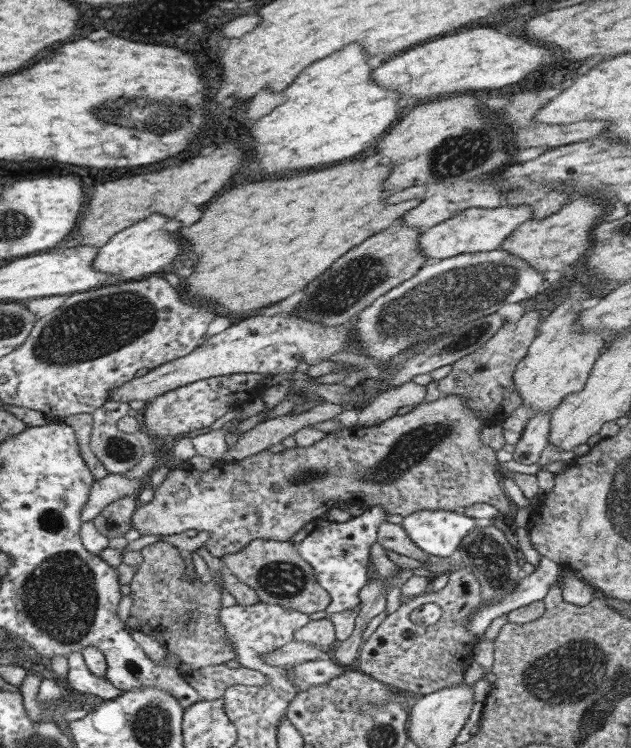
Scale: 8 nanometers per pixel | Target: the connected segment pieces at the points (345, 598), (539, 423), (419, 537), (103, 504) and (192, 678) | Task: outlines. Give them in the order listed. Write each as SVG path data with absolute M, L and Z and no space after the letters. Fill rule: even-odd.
M373 506L371 509L366 509L361 516L353 517L348 522L342 522L342 524L316 518L310 524L306 524L297 530L291 538L290 541L297 553L314 569L318 584L331 596L331 603L326 608L328 614L347 611L360 606L358 592L367 584L369 564L372 563L370 561L370 547L377 539L375 524L376 521L383 521L387 516L390 515L381 506Z
M553 410L538 412L526 423L522 436L515 444L513 459L522 464L534 464L540 460L542 450L549 444L549 420Z
M419 510L404 517L402 528L412 542L434 557L454 557L462 539L480 523L458 511Z
M108 473L104 478L93 482L88 502L81 510L80 522L95 522L101 512L114 501L131 494L138 494L148 482L149 475L140 478L127 478L124 473Z
M216 664L190 671L187 683L197 690L200 700L218 700L230 685L264 686L267 676L256 669L238 667L231 669L225 664Z

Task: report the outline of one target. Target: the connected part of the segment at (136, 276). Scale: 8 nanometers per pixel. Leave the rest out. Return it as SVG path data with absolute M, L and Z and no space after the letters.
M157 212L151 214L147 219L144 218L117 232L107 244L98 250L96 260L92 261L92 267L96 271L108 273L109 283L138 281L149 275L162 274L160 270L168 268L168 264L172 264L174 256L180 254L180 250L182 250L182 242L178 238L174 238L170 232L162 229L169 219L168 216Z

